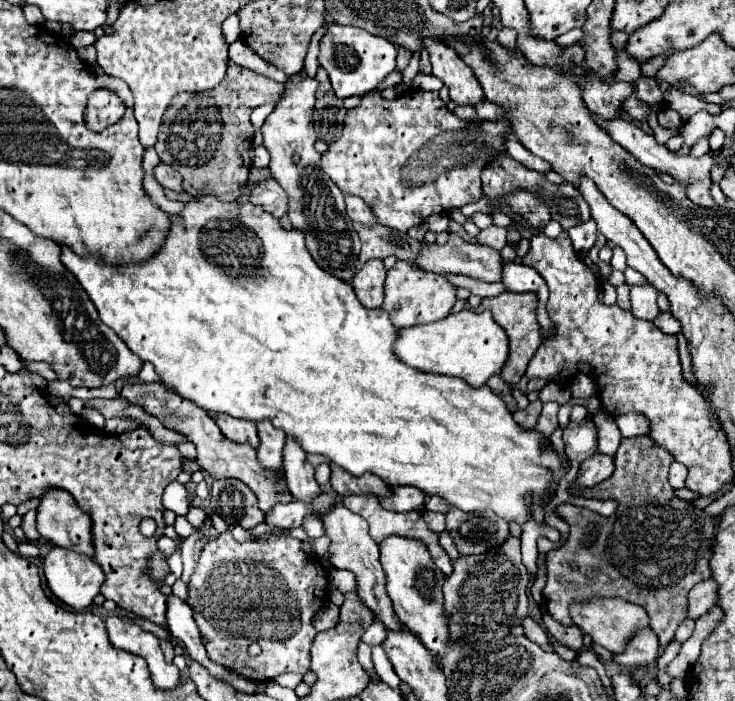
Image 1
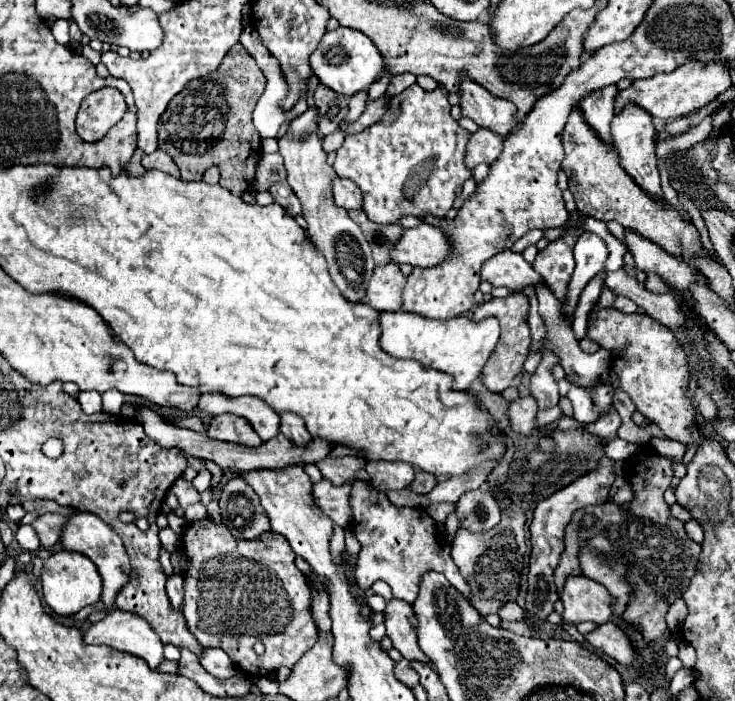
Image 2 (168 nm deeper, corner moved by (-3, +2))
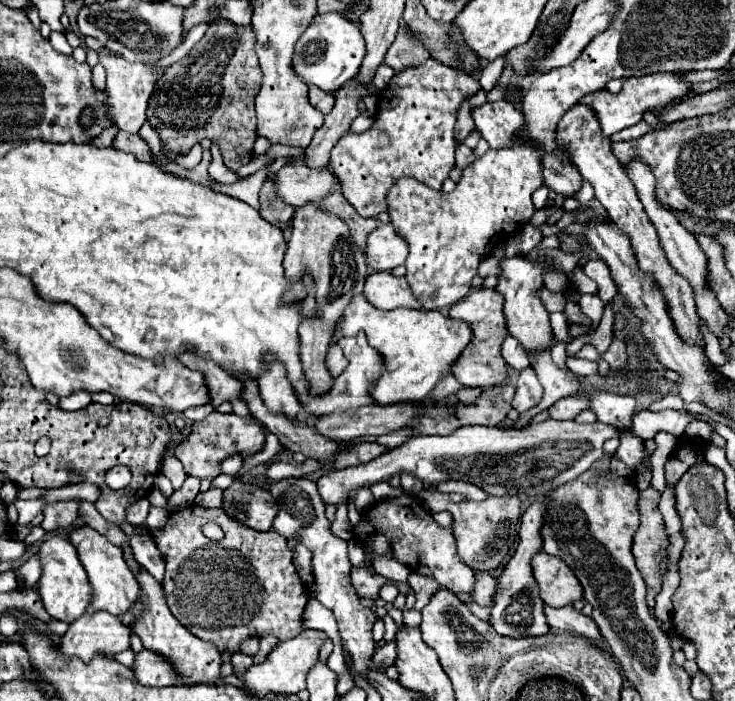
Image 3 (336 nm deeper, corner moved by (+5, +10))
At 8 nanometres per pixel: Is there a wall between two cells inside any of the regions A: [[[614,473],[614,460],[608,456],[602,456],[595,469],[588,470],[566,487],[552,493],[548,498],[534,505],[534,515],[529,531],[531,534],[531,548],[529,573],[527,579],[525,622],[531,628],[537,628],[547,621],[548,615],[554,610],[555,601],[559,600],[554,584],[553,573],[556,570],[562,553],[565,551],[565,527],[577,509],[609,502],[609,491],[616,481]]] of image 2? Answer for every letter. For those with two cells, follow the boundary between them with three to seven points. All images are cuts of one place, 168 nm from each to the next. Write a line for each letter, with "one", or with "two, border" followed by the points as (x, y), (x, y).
A: one

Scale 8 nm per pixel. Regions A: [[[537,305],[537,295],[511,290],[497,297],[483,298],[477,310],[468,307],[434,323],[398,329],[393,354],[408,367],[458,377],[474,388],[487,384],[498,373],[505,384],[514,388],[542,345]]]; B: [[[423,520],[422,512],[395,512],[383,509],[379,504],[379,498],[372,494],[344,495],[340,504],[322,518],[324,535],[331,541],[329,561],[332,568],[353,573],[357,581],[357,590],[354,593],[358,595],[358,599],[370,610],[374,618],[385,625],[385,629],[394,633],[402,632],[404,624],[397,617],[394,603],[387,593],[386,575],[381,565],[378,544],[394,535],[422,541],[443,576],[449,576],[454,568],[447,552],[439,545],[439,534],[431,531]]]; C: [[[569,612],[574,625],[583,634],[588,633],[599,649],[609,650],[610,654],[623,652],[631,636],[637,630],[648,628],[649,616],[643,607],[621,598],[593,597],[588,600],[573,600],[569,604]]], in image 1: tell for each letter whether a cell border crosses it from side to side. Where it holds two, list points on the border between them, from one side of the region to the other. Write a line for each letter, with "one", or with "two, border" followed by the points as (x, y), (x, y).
A: two, border (475, 311), (486, 309), (502, 328), (508, 339), (508, 354), (499, 373)
B: two, border (339, 505), (358, 514), (367, 523), (368, 534), (378, 543)
C: one

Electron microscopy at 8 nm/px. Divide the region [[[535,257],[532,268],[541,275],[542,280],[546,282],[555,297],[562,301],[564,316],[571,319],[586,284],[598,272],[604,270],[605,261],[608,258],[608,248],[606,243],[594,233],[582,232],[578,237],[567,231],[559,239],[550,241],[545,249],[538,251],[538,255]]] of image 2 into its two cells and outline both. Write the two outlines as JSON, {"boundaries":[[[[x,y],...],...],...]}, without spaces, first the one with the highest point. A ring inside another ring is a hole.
{"boundaries":[[[[567,231],[559,239],[550,241],[545,249],[538,251],[532,263],[532,268],[563,304],[567,302],[568,284],[575,268],[573,250],[576,240],[578,236]]],[[[582,232],[574,246],[575,268],[568,284],[567,302],[563,310],[564,316],[571,319],[574,308],[586,284],[598,272],[602,272],[608,258],[608,248],[600,237],[591,232]]]]}

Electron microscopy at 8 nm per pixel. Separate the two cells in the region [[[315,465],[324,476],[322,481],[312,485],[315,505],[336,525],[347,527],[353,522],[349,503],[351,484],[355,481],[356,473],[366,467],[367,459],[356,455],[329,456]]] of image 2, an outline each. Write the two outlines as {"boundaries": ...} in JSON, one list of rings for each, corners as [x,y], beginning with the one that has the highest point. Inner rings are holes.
{"boundaries":[[[[346,455],[337,458],[327,457],[315,463],[322,476],[334,485],[352,484],[355,481],[356,473],[364,469],[367,459],[356,455]]],[[[328,479],[312,485],[312,495],[315,505],[326,514],[330,520],[340,527],[352,524],[350,505],[351,484],[334,485]]]]}

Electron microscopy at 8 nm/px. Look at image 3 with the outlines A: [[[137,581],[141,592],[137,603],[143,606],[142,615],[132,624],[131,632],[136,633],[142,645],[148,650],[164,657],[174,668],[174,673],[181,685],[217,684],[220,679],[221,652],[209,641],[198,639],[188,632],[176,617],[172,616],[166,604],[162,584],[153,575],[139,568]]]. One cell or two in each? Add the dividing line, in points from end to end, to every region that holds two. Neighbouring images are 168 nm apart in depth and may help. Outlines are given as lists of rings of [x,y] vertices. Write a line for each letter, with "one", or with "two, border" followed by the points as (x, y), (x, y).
A: one

